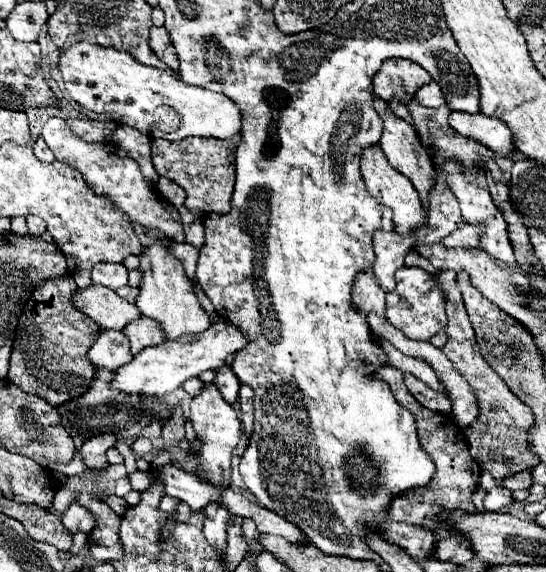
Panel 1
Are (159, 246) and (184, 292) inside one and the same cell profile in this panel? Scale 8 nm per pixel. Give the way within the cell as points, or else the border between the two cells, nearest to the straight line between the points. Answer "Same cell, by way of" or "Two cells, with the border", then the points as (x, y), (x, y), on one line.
Same cell, by way of (166, 268)

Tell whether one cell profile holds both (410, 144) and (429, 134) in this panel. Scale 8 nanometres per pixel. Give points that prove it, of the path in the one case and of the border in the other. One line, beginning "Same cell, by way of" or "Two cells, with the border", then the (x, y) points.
Two cells, with the border (414, 127), (422, 147), (428, 152), (433, 166), (438, 170)

